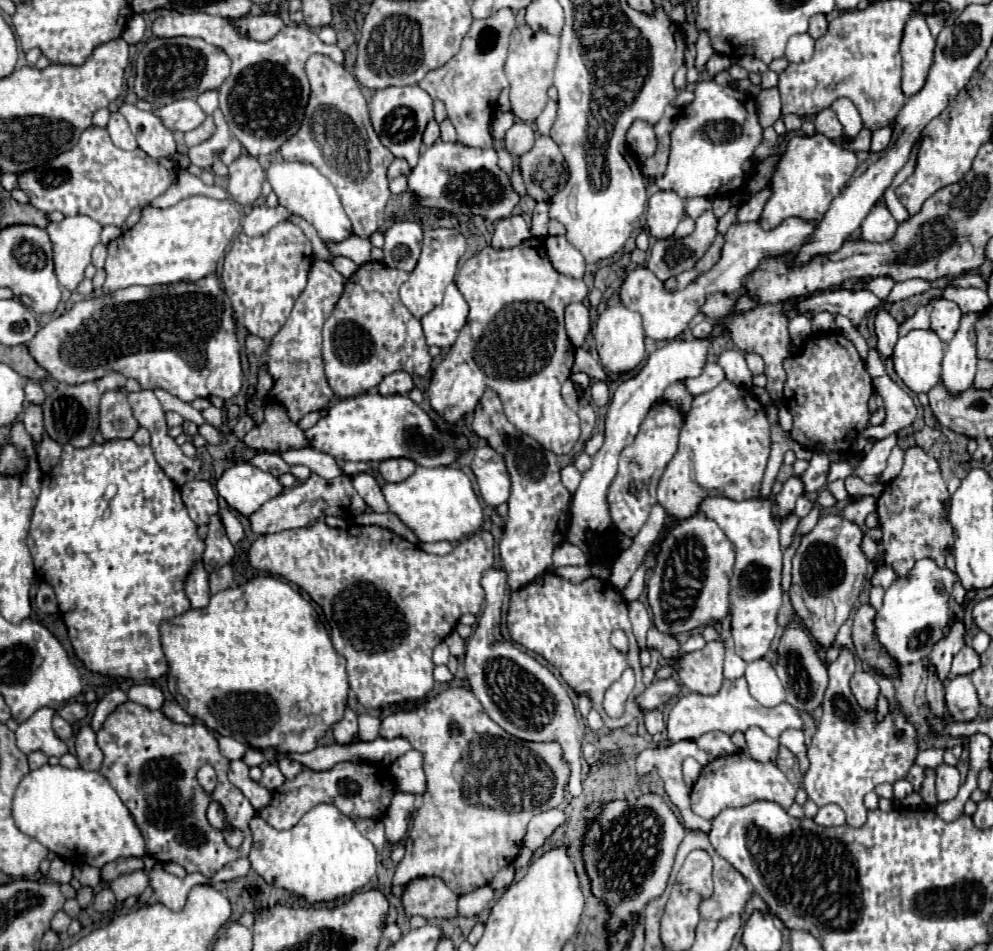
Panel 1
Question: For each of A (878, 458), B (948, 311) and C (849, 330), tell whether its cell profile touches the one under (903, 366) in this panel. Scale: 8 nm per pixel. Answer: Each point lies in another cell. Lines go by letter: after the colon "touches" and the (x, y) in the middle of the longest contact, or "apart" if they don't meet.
A: apart
B: touches (937, 335)
C: apart

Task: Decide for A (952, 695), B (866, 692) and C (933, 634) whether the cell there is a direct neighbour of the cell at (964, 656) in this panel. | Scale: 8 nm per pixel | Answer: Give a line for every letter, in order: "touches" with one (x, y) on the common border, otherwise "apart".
A: touches (960, 674)
B: apart
C: apart

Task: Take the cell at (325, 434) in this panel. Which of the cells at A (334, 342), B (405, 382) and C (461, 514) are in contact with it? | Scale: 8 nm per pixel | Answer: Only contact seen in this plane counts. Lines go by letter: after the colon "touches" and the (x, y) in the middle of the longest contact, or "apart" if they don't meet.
A: touches (355, 395)
B: touches (390, 394)
C: touches (436, 466)

